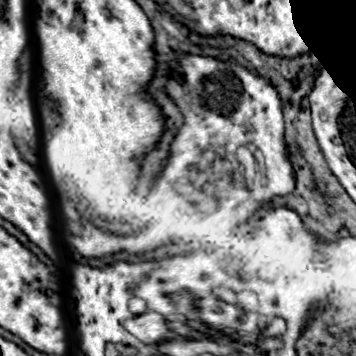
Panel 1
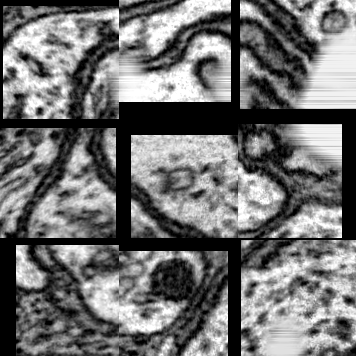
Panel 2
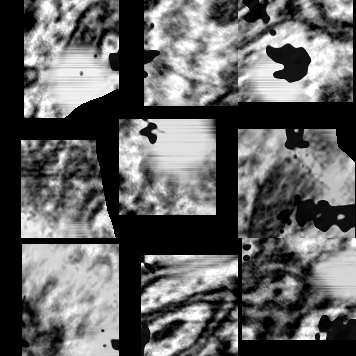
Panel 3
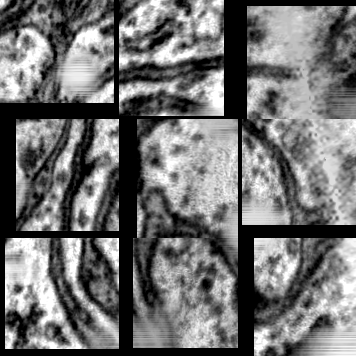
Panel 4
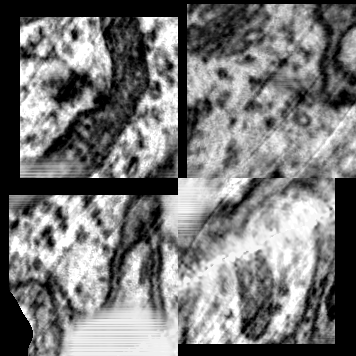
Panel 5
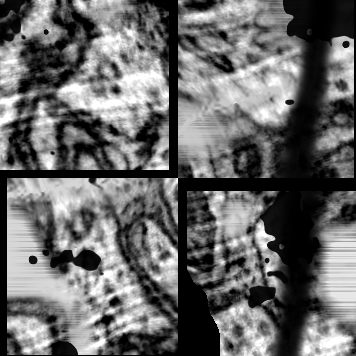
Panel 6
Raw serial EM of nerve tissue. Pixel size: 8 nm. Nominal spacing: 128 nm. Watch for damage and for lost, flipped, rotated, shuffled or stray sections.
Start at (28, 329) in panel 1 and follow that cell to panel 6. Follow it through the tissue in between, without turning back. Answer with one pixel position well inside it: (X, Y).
(168, 267)

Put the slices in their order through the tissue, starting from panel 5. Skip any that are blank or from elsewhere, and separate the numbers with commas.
5, 3, 6, 1, 2, 4

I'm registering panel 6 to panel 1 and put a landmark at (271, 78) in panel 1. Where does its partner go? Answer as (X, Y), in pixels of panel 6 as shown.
(257, 250)

